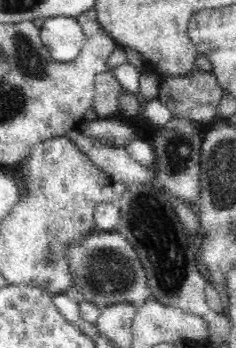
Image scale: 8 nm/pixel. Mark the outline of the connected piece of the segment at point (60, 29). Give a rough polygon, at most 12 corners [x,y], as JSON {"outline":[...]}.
{"outline":[[46,18],[40,38],[54,62],[72,62],[86,44],[76,18]]}

